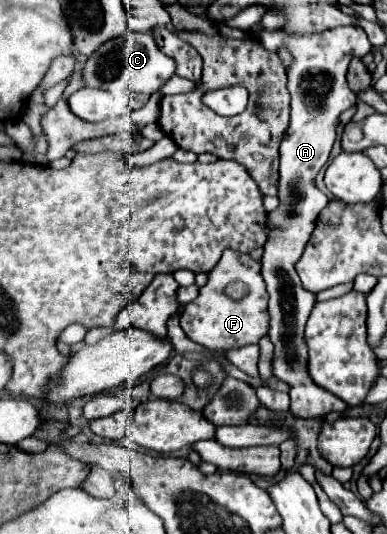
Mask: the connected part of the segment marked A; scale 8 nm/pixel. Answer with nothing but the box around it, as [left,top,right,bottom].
[249,23,371,419]

